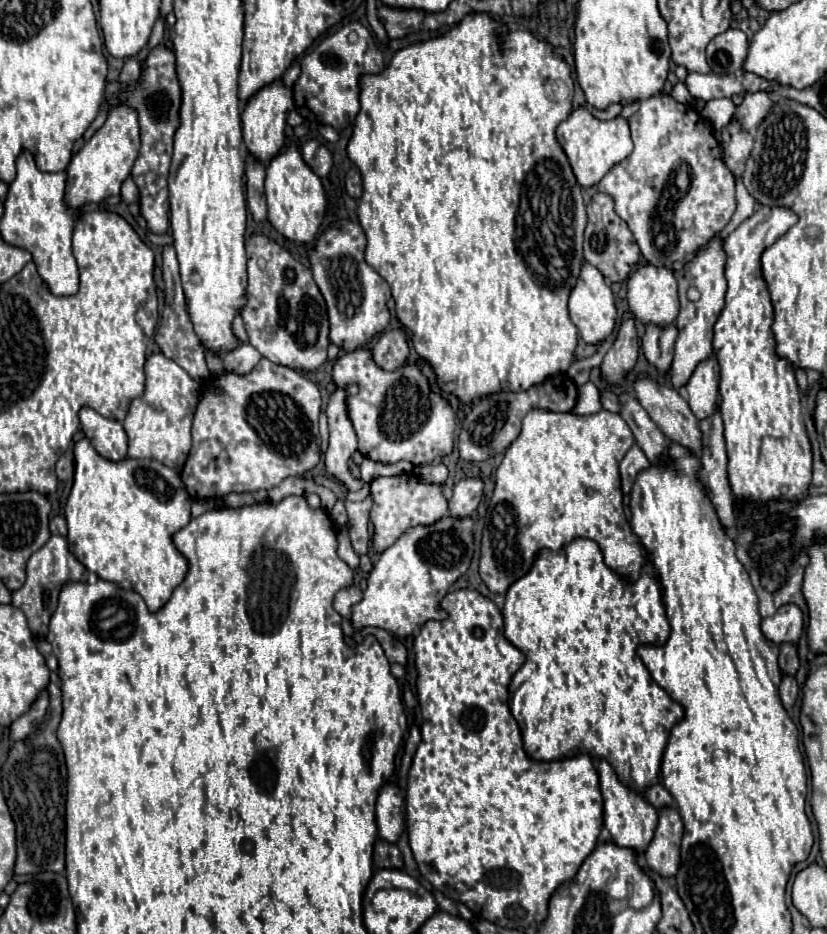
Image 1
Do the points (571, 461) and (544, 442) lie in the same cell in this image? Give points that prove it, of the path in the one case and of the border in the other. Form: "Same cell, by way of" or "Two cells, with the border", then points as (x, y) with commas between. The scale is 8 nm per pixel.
Same cell, by way of (546, 442)

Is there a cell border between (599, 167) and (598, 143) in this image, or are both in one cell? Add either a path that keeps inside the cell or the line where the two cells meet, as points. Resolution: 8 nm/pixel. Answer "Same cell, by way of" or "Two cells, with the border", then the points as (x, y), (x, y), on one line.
Same cell, by way of (599, 155)

